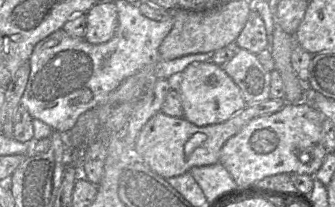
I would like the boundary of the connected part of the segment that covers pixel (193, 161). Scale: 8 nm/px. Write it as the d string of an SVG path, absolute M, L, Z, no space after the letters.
M269 98L263 102L247 105L223 123L200 127L184 117L173 117L160 111L153 115L140 130L134 145L135 157L164 178L182 175L193 167L216 164L220 161L222 146L244 125L256 117L278 112L286 103L285 98Z

